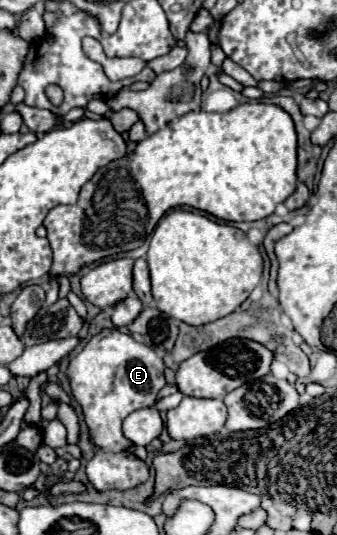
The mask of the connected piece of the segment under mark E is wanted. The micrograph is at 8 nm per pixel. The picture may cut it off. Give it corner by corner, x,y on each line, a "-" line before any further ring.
112,329
98,339
94,335
88,345
78,353
68,365
68,377
76,401
82,405
86,423
92,433
92,441
98,445
98,453
88,461
86,475
88,481
98,489
130,489
144,483
150,473
144,461
124,455
130,445
122,435
122,421
136,409
150,407
158,399
158,391
166,385
164,381
164,363
156,353
138,343
128,333

